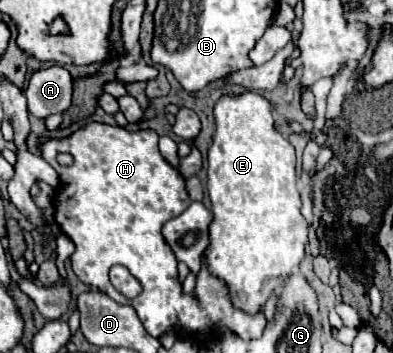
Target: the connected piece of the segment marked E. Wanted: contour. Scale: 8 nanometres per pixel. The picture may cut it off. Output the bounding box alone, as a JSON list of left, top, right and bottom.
[203,93,307,315]

